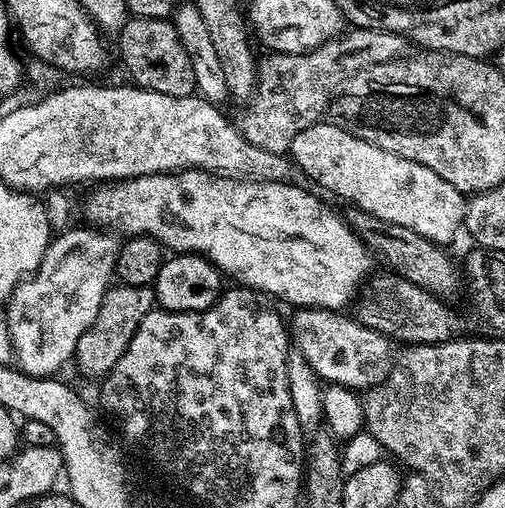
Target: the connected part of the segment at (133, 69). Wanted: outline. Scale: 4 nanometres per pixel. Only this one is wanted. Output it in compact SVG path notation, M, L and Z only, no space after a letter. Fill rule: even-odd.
M131 16L118 32L117 41L132 85L170 96L190 96L195 92L193 62L189 62L189 54L185 54L185 46L181 46L181 38L170 19Z

